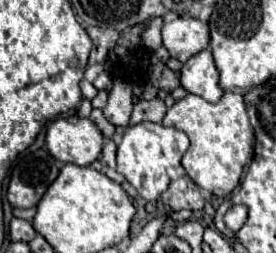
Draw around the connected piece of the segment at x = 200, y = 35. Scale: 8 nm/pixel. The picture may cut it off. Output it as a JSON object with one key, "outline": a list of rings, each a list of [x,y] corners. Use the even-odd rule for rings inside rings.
{"outline":[[[176,17],[162,27],[162,45],[170,57],[186,63],[192,55],[208,49],[210,33],[208,23],[194,17]]]}

